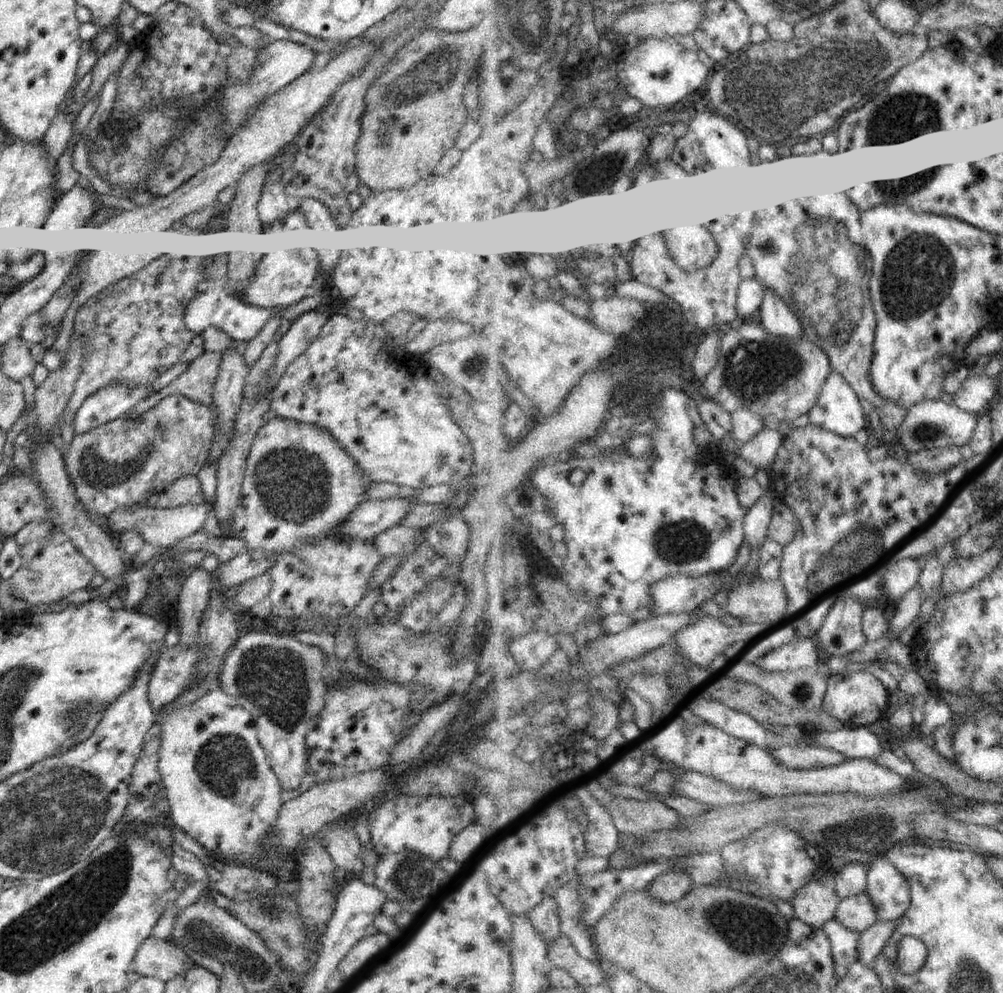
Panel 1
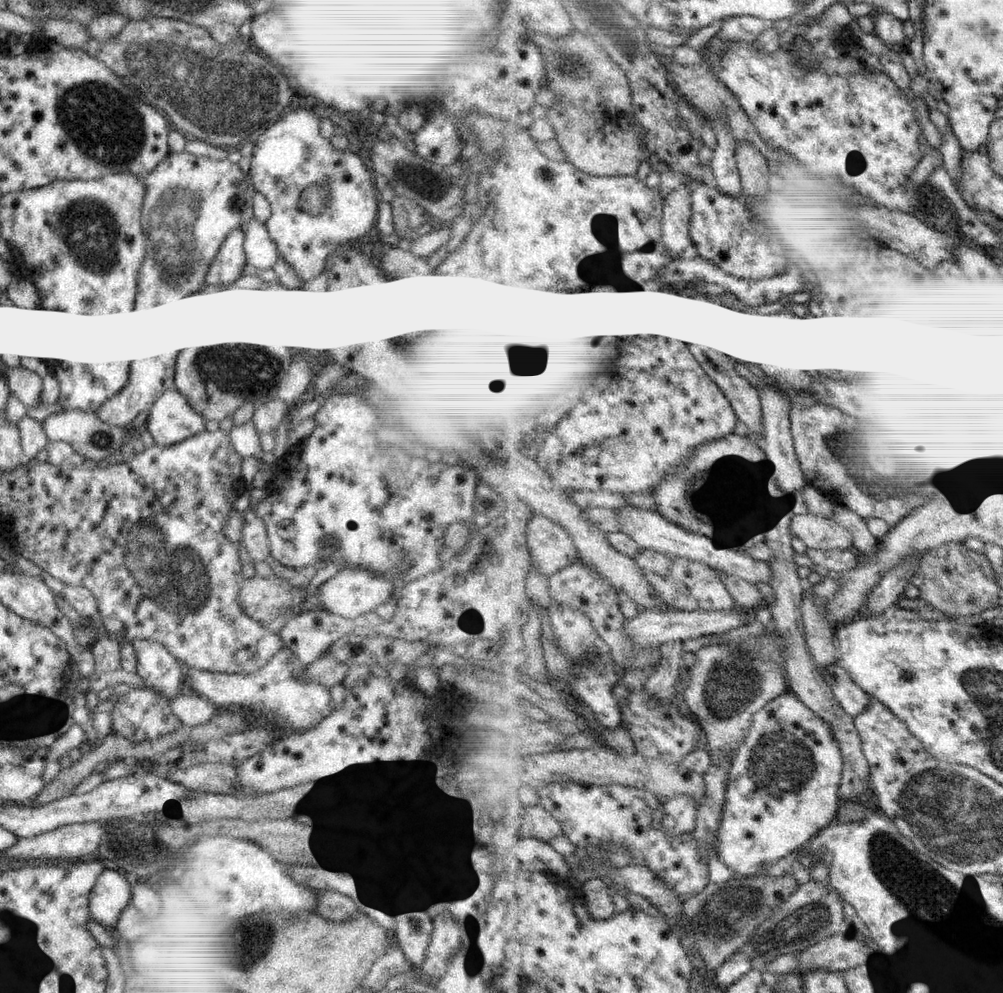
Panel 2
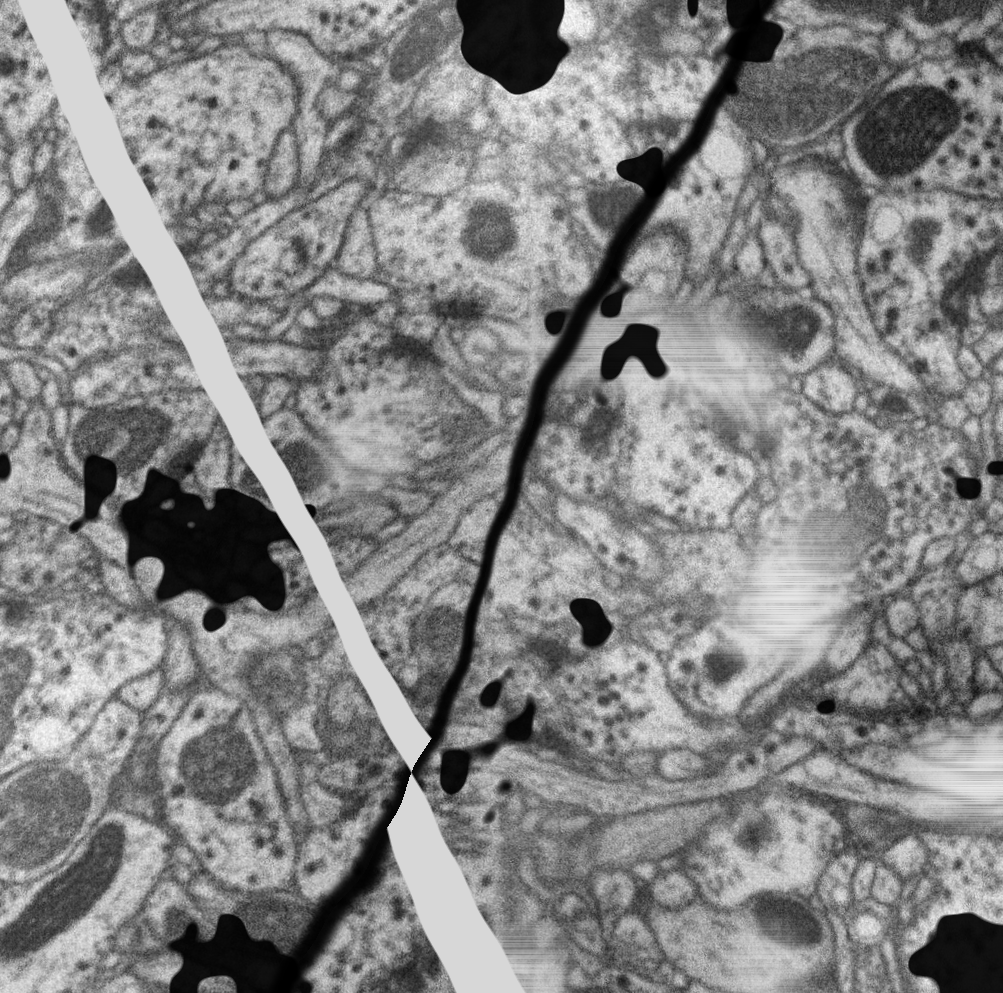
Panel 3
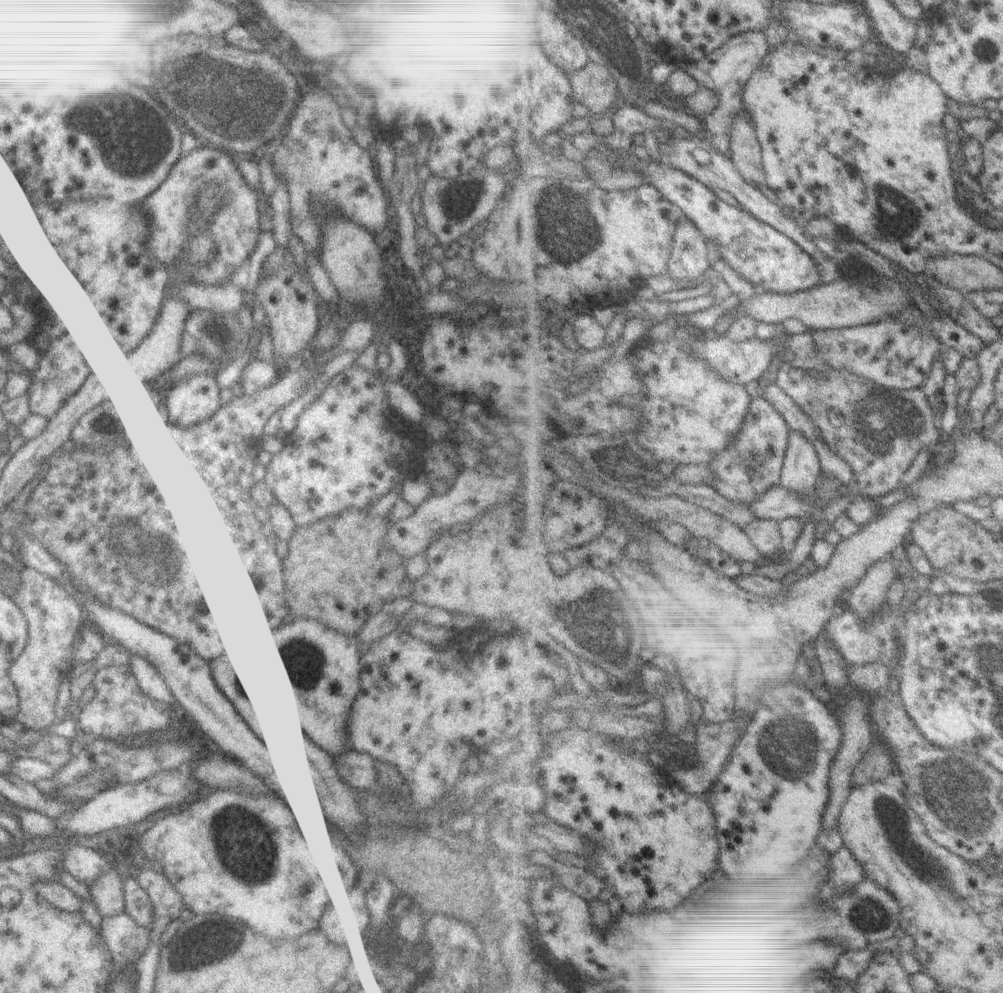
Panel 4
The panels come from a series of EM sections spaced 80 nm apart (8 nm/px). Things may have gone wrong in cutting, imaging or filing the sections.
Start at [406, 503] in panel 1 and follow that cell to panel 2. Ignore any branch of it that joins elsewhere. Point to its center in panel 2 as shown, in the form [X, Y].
[652, 532]

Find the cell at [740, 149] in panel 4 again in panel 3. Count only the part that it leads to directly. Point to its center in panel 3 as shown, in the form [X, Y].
[280, 171]

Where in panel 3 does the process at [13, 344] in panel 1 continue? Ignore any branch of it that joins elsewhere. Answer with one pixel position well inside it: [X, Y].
[22, 376]

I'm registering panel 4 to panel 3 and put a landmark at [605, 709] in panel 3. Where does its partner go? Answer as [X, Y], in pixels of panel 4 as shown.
[416, 711]

